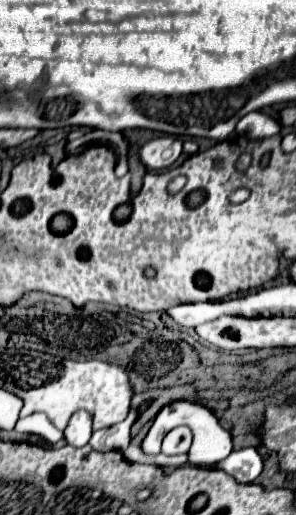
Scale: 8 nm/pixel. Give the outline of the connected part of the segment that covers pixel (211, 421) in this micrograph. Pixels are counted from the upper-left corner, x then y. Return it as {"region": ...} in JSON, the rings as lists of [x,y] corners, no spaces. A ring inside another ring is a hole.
{"region":[[[176,400],[176,402],[168,404],[168,406],[164,406],[158,412],[158,416],[154,418],[150,432],[148,432],[146,440],[142,442],[142,448],[146,448],[146,452],[154,452],[156,446],[160,446],[164,434],[170,432],[174,426],[182,426],[182,424],[188,426],[194,432],[194,442],[192,442],[192,448],[190,448],[190,454],[188,454],[192,466],[212,466],[214,462],[220,462],[220,458],[226,458],[230,454],[230,450],[232,450],[232,436],[230,436],[230,432],[226,432],[220,426],[218,418],[206,406],[190,402],[190,400]],[[148,446],[152,450],[148,450]]]}

